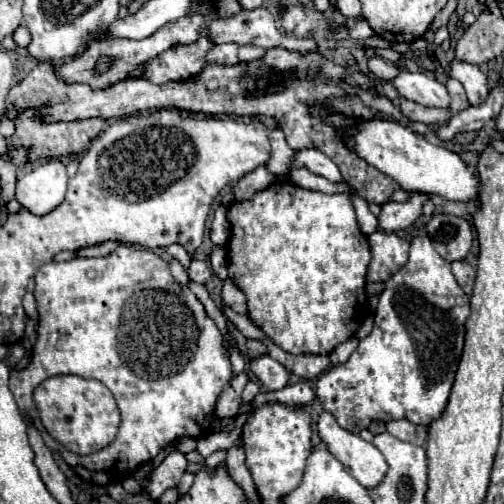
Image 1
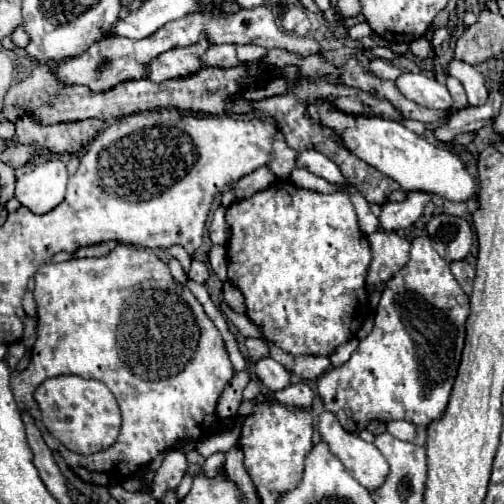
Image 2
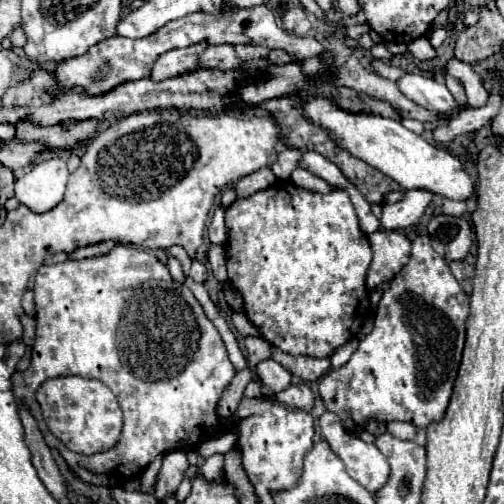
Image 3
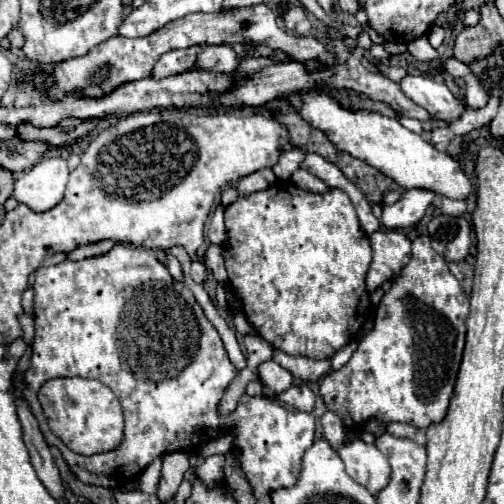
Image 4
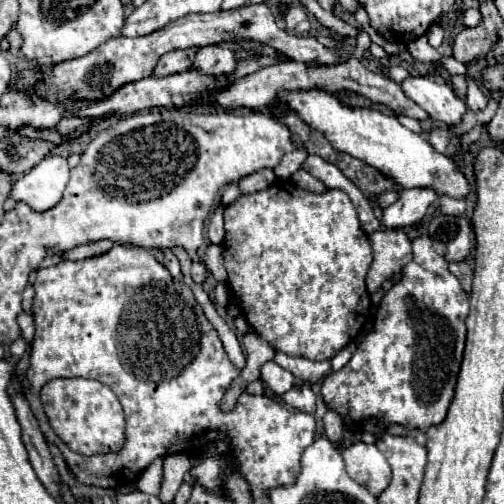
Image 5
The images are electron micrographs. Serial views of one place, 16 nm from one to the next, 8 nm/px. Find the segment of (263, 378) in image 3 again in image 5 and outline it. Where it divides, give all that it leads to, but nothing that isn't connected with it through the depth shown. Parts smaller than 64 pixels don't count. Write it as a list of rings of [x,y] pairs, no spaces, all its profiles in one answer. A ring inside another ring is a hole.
[[[266,362],[260,372],[262,372],[262,380],[268,384],[268,388],[270,388],[276,396],[282,396],[282,394],[286,394],[290,388],[294,388],[296,378],[294,378],[288,370],[280,368],[276,362]]]

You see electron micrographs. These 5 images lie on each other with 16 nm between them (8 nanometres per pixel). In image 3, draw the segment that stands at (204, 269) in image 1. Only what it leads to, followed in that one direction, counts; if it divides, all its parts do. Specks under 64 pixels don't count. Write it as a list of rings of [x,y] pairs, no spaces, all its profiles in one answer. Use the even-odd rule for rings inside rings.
[[[194,260],[192,262],[192,268],[190,268],[190,276],[192,276],[194,282],[204,282],[208,278],[208,268],[204,266],[204,262]]]

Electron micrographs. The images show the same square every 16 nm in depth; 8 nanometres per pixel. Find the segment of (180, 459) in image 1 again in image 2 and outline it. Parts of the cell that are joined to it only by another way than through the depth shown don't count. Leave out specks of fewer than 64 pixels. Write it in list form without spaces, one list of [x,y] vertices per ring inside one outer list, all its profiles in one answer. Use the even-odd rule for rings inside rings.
[[[182,450],[168,452],[162,466],[158,468],[158,472],[154,476],[152,496],[156,500],[162,500],[166,496],[166,492],[176,490],[182,476],[186,474],[186,468],[188,468],[188,460],[186,460],[186,454]]]

